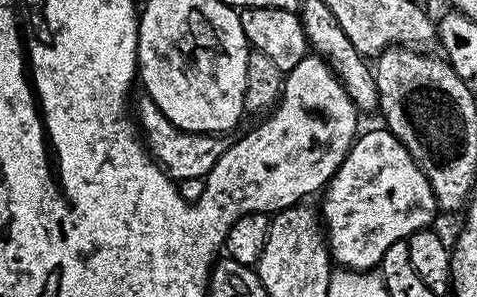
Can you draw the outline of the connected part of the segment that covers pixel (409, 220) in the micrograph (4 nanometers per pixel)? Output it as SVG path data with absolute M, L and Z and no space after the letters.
M363 130L355 138L344 161L338 166L338 172L330 178L321 196L320 218L324 224L326 238L330 244L333 262L339 268L351 271L369 271L381 264L388 245L396 245L401 239L409 240L417 231L425 231L431 226L434 215L439 214L438 202L430 188L425 171L414 164L414 159L404 149L391 131Z

